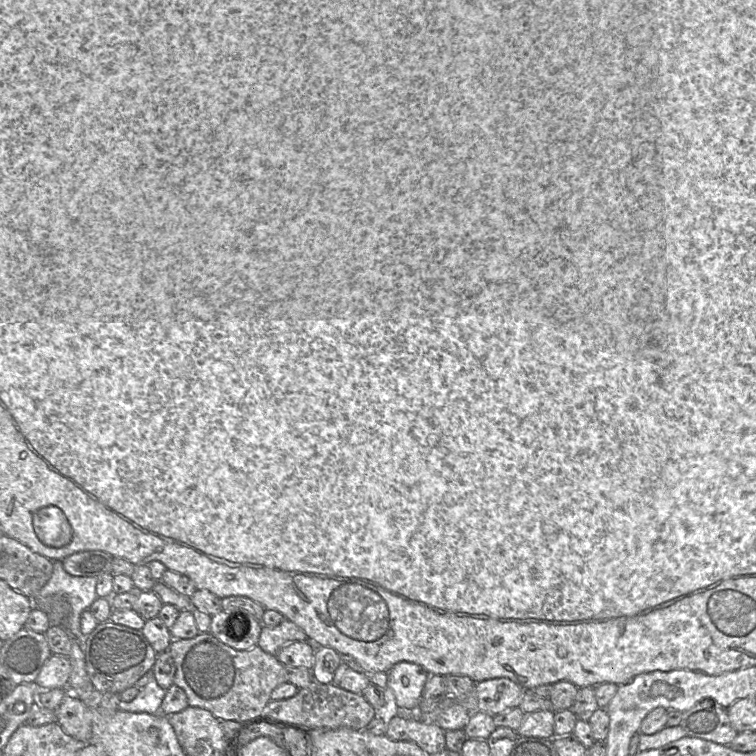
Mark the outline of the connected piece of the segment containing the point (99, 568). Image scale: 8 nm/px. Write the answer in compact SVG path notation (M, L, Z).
M99 550L76 552L62 560L63 568L73 576L97 577L112 573L112 559L109 553Z

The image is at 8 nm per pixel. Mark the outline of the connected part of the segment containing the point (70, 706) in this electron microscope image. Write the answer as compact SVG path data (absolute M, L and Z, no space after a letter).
M67 692L56 709L56 722L64 732L82 743L92 737L92 713L85 703Z

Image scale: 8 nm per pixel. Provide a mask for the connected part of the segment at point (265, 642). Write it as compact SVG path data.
M284 619L277 626L262 625L258 646L266 653L277 655L287 643L309 640L306 633L295 623Z

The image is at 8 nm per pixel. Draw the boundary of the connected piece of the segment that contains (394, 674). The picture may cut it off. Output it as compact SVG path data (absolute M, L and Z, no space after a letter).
M403 661L395 664L387 672L387 677L396 705L407 712L417 712L430 674L415 663Z

